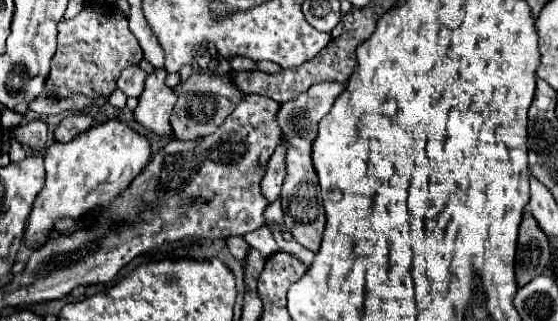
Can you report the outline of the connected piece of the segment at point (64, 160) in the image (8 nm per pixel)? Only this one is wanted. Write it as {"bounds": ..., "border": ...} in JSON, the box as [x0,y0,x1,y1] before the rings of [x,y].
{"bounds":[24,119,150,249],"border":[[[116,119],[98,123],[68,143],[54,141],[44,155],[46,183],[38,193],[30,213],[30,223],[24,235],[26,247],[36,249],[44,245],[50,231],[54,229],[56,219],[80,219],[80,215],[96,207],[106,207],[110,201],[120,197],[122,191],[134,181],[134,177],[148,165],[150,155],[150,139]]]}

